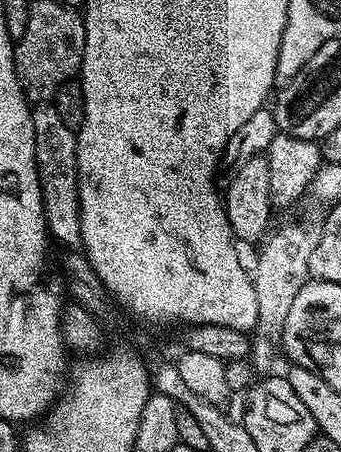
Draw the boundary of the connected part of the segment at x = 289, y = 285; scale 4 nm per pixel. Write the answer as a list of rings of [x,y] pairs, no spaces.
[[[285,226],[275,230],[260,243],[261,255],[251,266],[255,301],[259,304],[257,324],[265,322],[265,326],[285,324],[287,312],[291,312],[291,304],[295,304],[295,296],[299,296],[299,288],[310,281],[311,252],[315,252],[315,244],[319,244],[321,235],[320,229],[308,230],[305,226]]]

